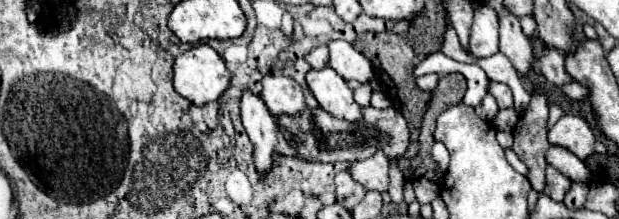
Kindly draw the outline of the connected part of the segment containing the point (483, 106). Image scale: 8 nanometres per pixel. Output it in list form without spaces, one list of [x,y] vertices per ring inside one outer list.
[[[486,95],[486,97],[482,99],[482,103],[476,107],[476,113],[478,113],[482,119],[486,119],[486,121],[494,121],[494,115],[496,115],[498,111],[500,111],[500,109],[498,109],[496,99],[494,99],[492,95]]]

